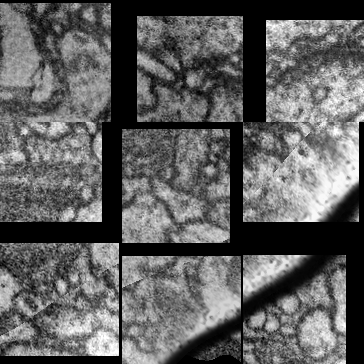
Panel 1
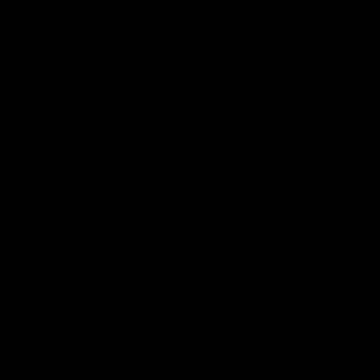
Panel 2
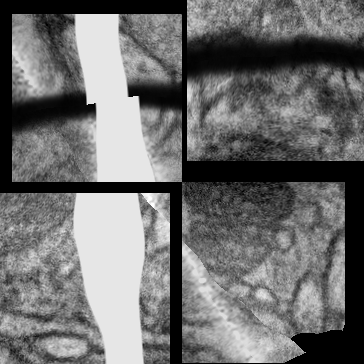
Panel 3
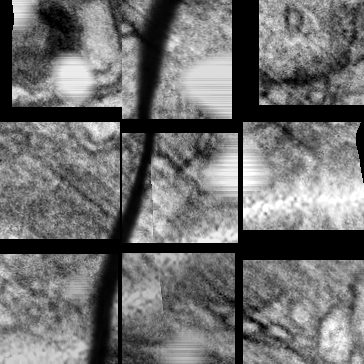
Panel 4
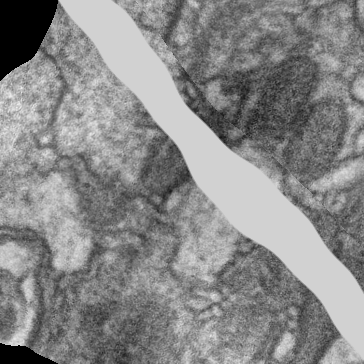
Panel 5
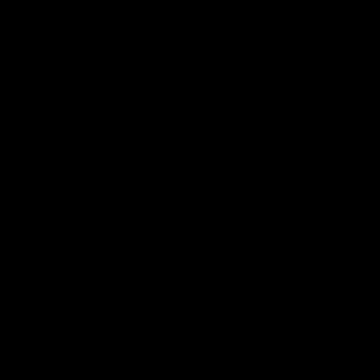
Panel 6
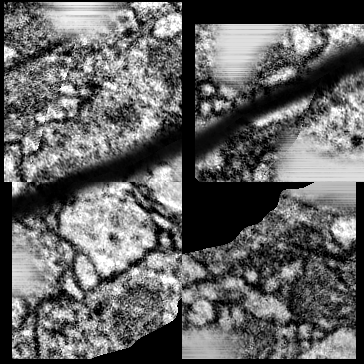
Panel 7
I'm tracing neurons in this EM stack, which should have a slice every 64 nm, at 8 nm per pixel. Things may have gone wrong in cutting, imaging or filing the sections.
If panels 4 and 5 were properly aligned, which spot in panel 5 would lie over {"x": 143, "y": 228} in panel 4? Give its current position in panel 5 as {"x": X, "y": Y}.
{"x": 193, "y": 226}

